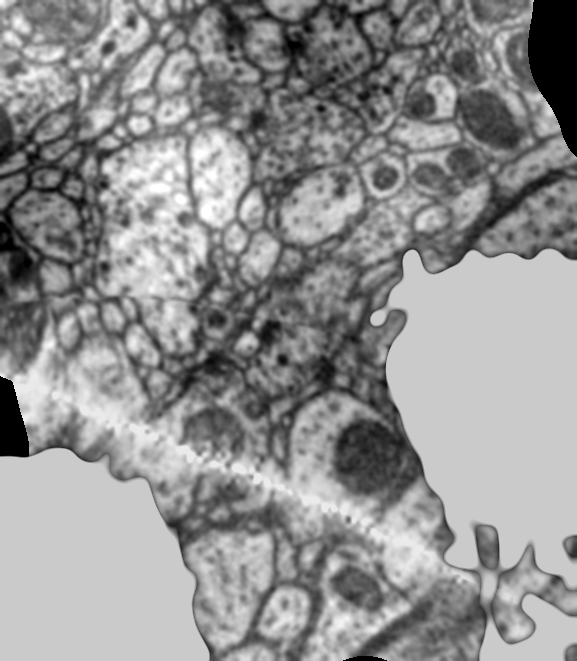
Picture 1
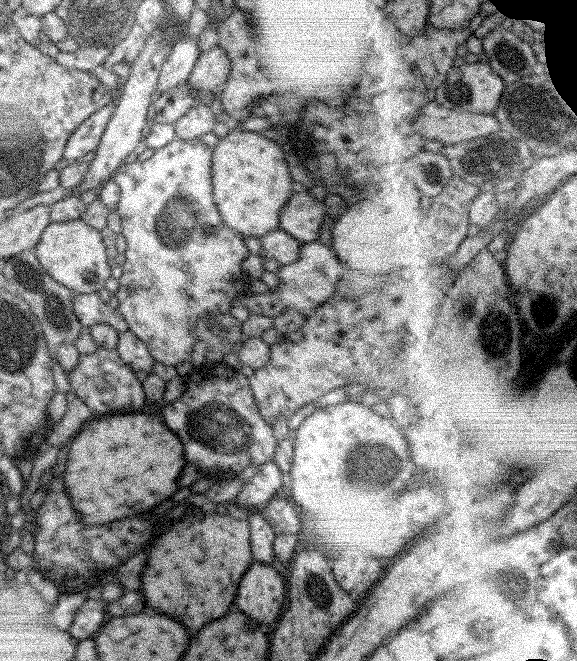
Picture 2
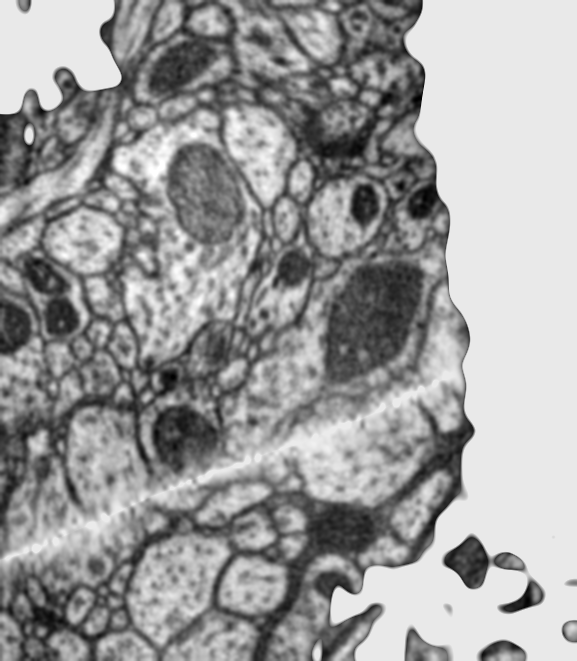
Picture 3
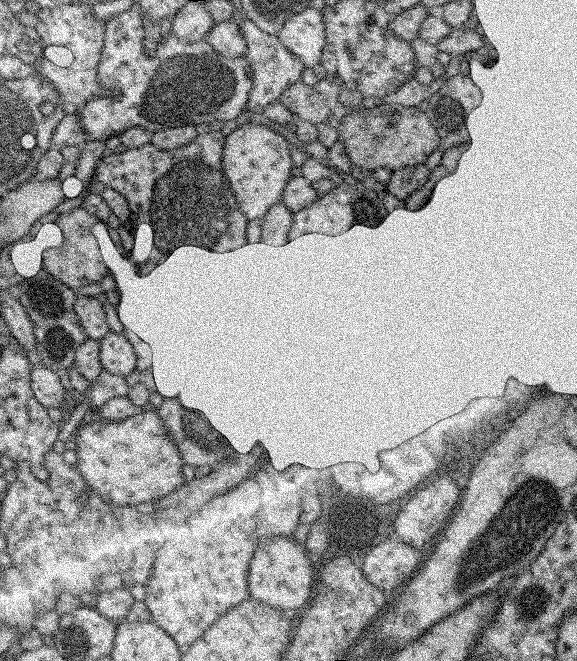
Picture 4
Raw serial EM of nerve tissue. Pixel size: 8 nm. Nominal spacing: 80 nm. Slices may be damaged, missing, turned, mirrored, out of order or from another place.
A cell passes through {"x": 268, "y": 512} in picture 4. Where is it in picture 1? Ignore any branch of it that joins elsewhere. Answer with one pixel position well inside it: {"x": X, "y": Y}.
{"x": 285, "y": 562}

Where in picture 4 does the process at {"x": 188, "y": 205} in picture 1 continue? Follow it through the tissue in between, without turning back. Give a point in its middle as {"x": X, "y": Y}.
{"x": 185, "y": 225}

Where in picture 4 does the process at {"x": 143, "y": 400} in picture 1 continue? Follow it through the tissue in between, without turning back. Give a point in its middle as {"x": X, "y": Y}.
{"x": 108, "y": 386}

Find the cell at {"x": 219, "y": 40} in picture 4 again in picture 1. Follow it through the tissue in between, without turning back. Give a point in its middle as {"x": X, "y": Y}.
{"x": 174, "y": 74}

